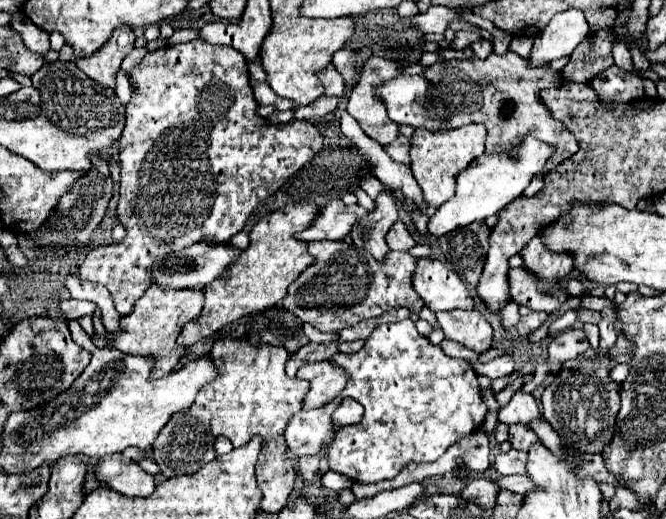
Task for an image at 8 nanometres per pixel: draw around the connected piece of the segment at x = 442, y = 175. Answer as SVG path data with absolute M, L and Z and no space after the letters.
M465 125L459 129L415 129L411 137L411 169L427 205L439 207L455 193L455 175L485 151L485 127Z

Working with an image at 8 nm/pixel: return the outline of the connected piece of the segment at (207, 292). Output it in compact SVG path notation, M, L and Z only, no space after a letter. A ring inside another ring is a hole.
M299 203L287 205L261 217L249 233L249 247L239 255L239 259L229 267L225 275L217 277L213 283L203 287L203 311L197 319L189 321L183 327L183 335L179 337L177 345L191 347L199 339L223 329L227 323L257 311L265 311L273 307L277 301L281 301L283 295L287 295L287 287L297 279L299 273L303 273L311 265L307 243L297 241L293 235L297 231L303 231L303 227L307 227L307 223L315 219L315 211L319 211L317 205Z

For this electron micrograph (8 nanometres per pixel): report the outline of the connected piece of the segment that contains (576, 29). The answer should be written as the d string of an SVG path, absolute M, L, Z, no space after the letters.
M567 9L557 13L545 31L535 35L531 55L527 57L529 67L541 67L553 59L567 57L587 37L587 21L581 10Z

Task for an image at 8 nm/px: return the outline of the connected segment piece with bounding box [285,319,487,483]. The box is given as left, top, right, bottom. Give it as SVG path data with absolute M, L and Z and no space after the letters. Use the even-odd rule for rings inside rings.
M411 319L379 325L359 353L335 353L331 357L331 363L345 369L345 373L349 375L343 395L327 403L327 407L315 411L299 411L297 415L293 415L285 429L285 443L293 457L315 455L327 445L327 461L331 471L341 473L355 483L377 483L383 479L393 479L411 461L435 461L449 449L449 445L457 443L471 431L477 431L485 419L487 407L479 397L479 383L475 373L471 371L471 365L463 359L447 357L441 347L431 345L427 337L417 333ZM345 397L359 401L365 407L365 415L361 423L343 427L333 433L331 413Z

